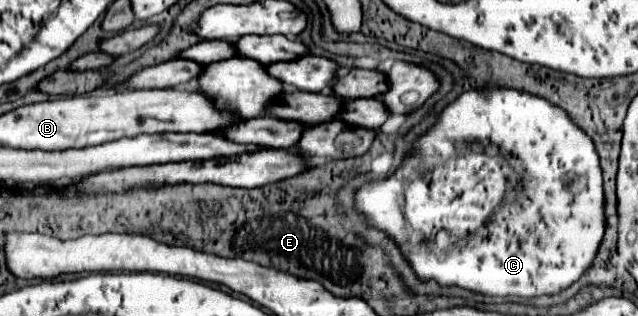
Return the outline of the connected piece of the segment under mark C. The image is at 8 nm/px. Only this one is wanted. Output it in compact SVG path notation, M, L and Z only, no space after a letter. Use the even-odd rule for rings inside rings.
M477 87L477 89L469 89L469 91L461 93L453 103L449 103L441 111L441 115L437 117L435 127L429 129L425 135L421 135L413 143L413 151L415 153L411 157L407 157L393 175L389 175L385 179L367 181L367 183L363 183L357 189L357 193L355 193L355 211L359 215L363 215L363 219L365 219L365 223L369 227L379 229L389 239L393 239L408 262L413 255L419 255L419 259L421 259L421 251L419 249L405 249L409 239L413 239L415 235L419 235L425 241L429 241L437 251L447 253L443 263L437 265L439 271L431 273L431 279L437 281L441 287L451 287L453 285L453 287L461 287L461 289L467 289L467 291L473 291L473 293L489 295L489 297L513 295L513 297L533 299L533 297L541 297L541 295L559 295L561 291L569 289L575 281L579 281L585 275L587 267L593 265L593 259L597 255L597 247L601 247L601 239L605 237L605 227L607 227L607 219L605 219L605 193L603 193L603 171L601 171L601 165L599 165L597 149L593 149L593 139L581 127L577 127L577 123L573 123L573 119L569 119L565 109L549 103L547 99L535 97L531 93L519 93L515 89L505 89L505 87ZM515 191L523 191L525 199L517 201L511 207L505 207L505 203L511 201Z

